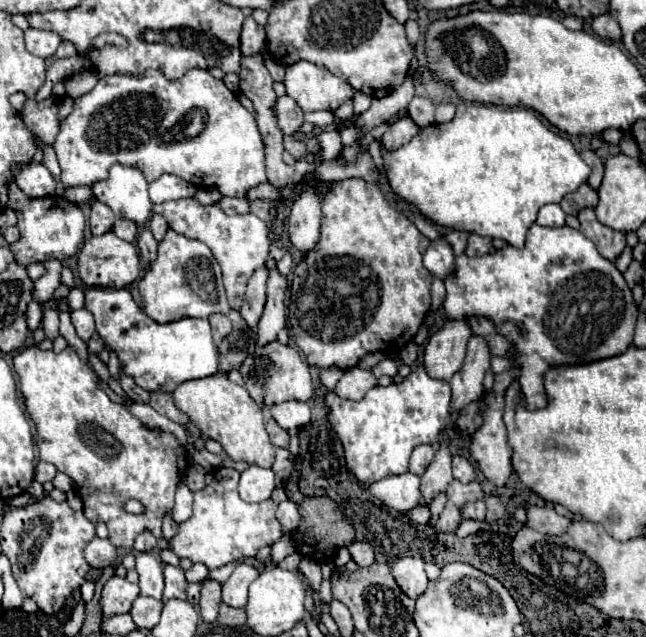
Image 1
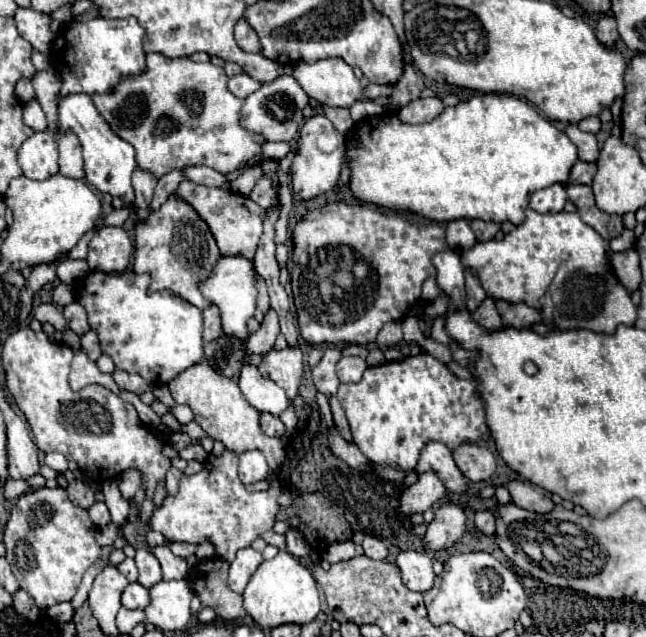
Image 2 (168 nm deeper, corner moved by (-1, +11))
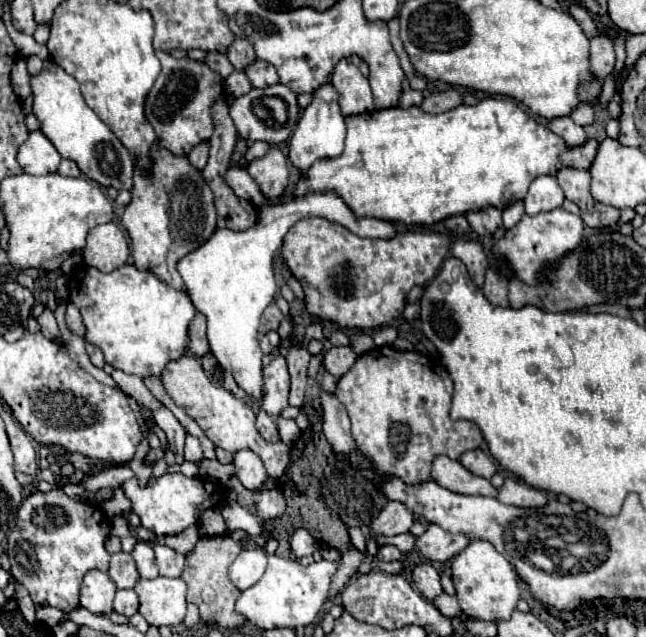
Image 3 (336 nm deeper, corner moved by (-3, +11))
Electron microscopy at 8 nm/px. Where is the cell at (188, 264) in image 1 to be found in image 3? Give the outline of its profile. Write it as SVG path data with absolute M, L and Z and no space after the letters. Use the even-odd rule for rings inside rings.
M156 140L150 148L150 160L152 166L148 172L142 172L134 160L134 186L132 186L132 202L126 206L122 216L122 226L126 228L130 242L132 242L132 258L134 266L140 270L148 270L156 274L160 280L164 280L168 286L176 290L184 290L184 282L180 274L176 272L176 262L186 256L188 252L196 250L200 244L204 244L216 230L216 208L214 208L214 194L206 180L202 178L202 170L192 168L188 154L176 156L170 150L162 148Z

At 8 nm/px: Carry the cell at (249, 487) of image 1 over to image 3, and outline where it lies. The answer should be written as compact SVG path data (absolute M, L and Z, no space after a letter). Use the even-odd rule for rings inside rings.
M252 450L236 452L232 464L234 464L234 470L236 470L236 478L248 490L260 490L264 486L264 482L268 480L268 474L266 474L262 460Z

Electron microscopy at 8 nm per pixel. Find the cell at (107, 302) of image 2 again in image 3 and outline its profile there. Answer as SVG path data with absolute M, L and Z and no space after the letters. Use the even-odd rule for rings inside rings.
M124 264L110 274L84 266L70 278L70 302L76 304L82 314L86 326L84 342L98 346L104 352L106 362L118 370L124 370L126 374L136 374L142 378L160 376L170 360L176 360L188 352L188 326L196 314L196 308L184 292L164 284L152 272L142 272L132 264Z

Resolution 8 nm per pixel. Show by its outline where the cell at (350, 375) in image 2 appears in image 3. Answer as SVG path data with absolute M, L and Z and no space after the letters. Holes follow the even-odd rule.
M332 346L326 354L324 354L324 368L330 372L330 374L334 374L336 378L340 378L342 374L346 374L350 368L352 368L352 364L356 362L356 354L354 354L354 350L350 348L350 346Z

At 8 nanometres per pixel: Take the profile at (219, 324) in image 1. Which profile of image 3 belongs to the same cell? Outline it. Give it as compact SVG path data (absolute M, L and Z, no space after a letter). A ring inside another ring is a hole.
M196 314L188 326L188 354L204 356L208 352L210 348L206 340L206 318L202 314Z

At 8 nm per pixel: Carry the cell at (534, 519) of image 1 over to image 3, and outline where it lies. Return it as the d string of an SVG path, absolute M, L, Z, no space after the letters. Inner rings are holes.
M512 478L504 480L502 488L498 490L498 500L502 504L520 506L520 508L538 508L548 502L548 498L542 490L536 490L528 484L524 484L520 480L512 480Z

